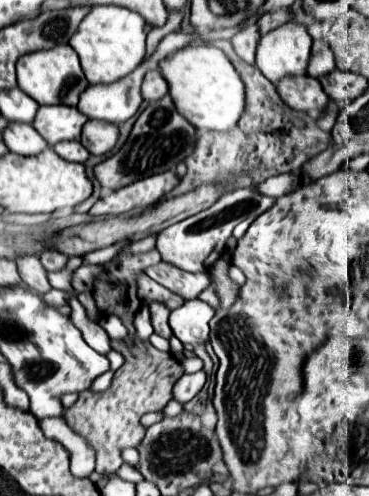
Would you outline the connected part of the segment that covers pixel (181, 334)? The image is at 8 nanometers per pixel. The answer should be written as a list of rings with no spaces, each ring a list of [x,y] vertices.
[[[187,300],[183,306],[175,308],[169,316],[169,326],[173,334],[183,344],[207,342],[209,338],[209,320],[215,310],[201,300]]]

